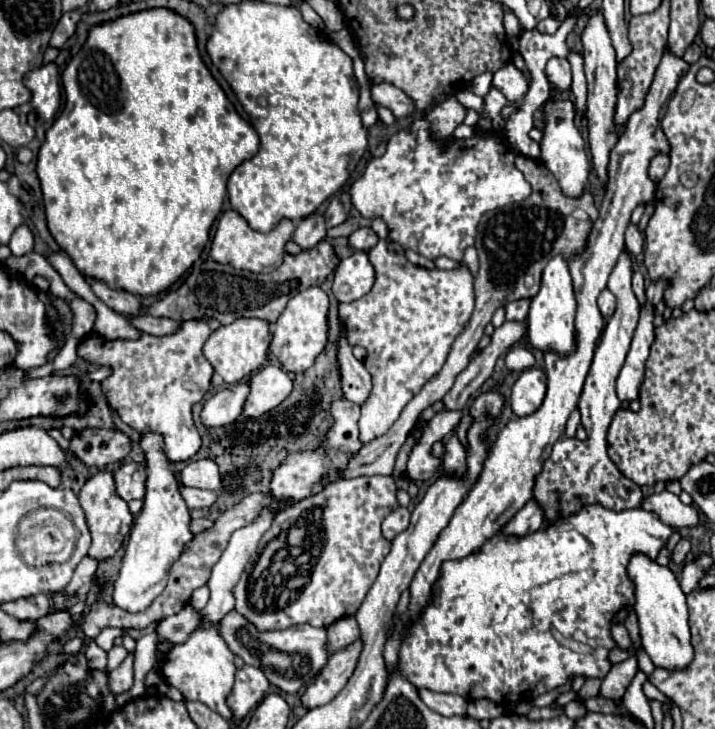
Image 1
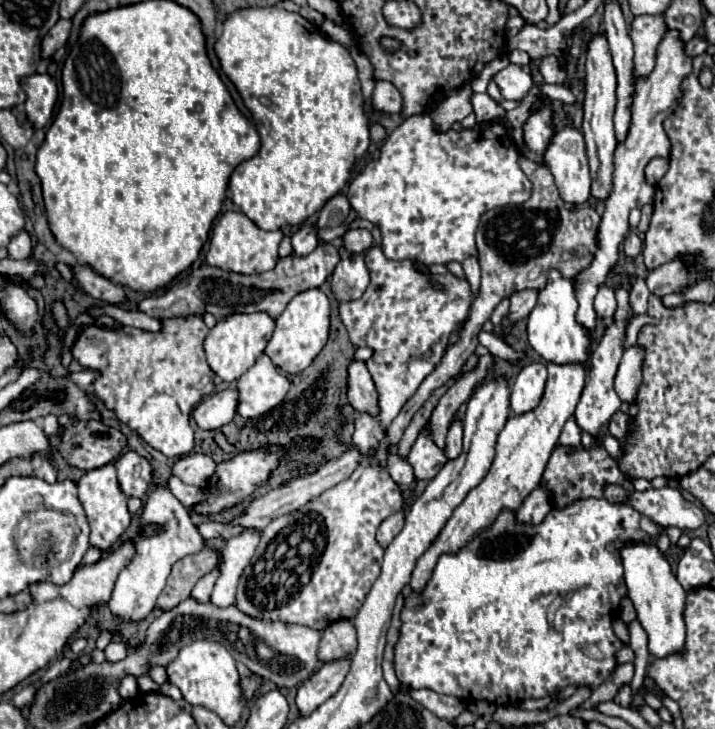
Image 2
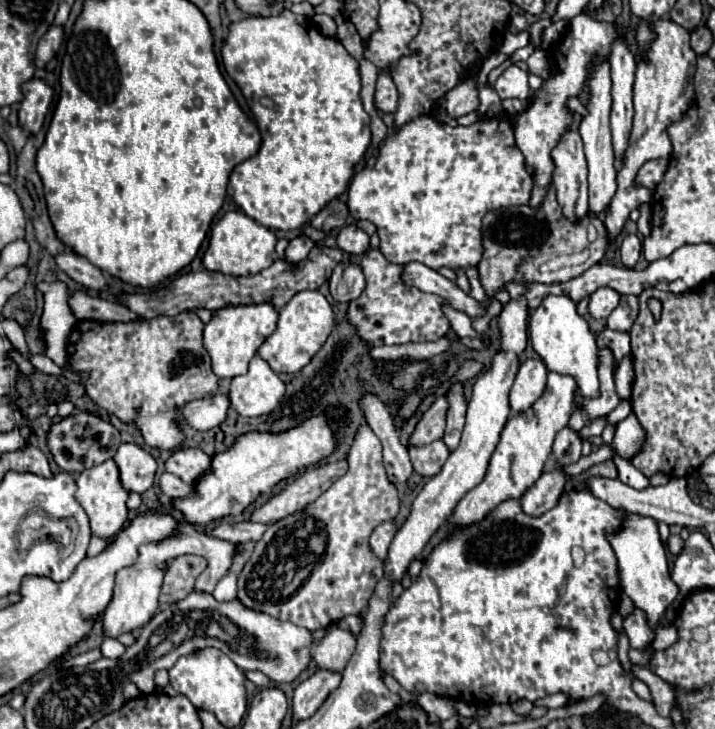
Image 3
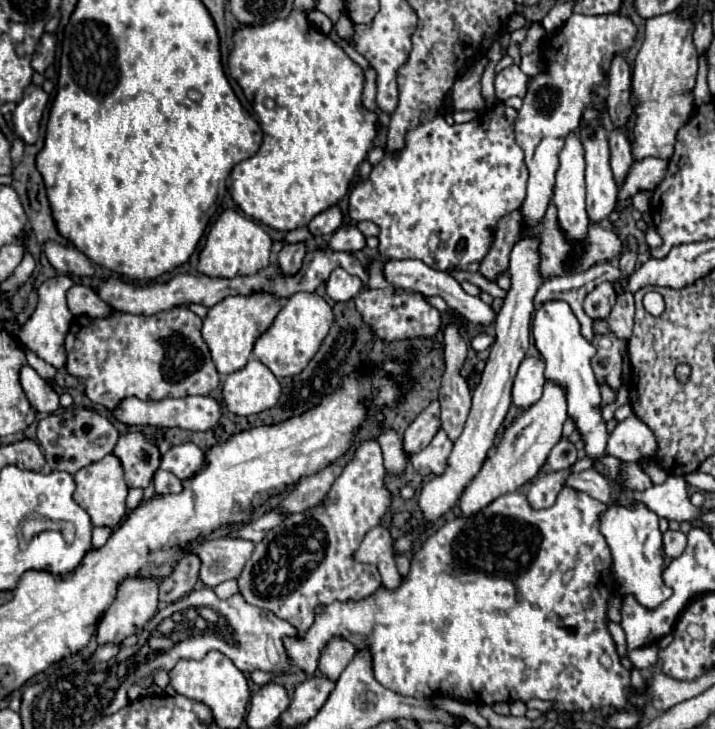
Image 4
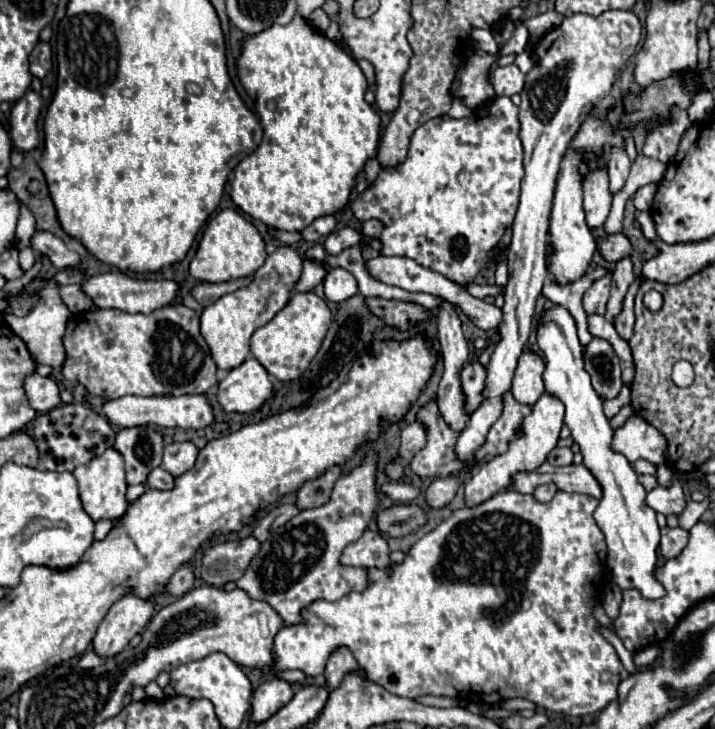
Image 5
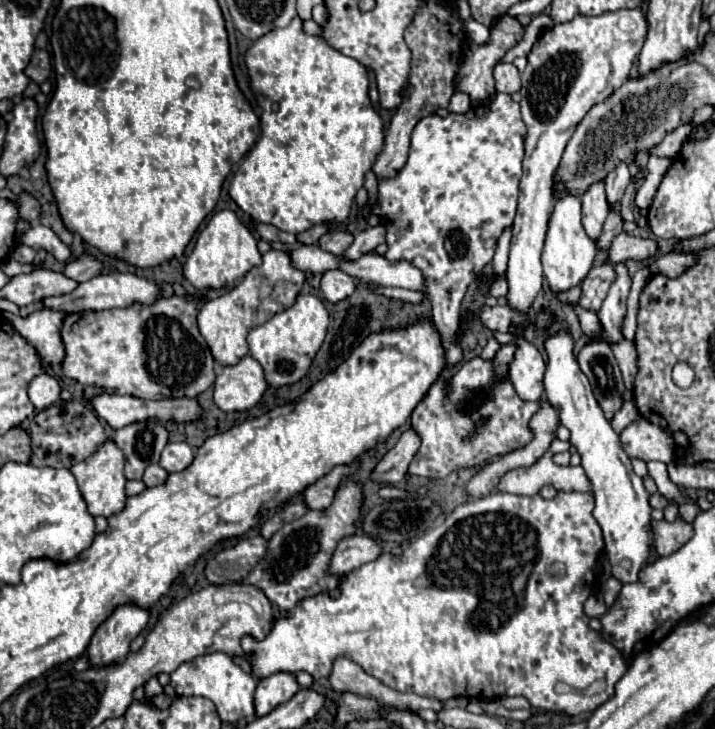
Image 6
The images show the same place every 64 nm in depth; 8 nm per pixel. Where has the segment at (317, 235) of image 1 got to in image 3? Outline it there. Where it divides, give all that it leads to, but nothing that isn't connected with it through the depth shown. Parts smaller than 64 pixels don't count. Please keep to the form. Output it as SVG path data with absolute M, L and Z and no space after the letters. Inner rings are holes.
M296 236L296 238L292 238L290 244L288 244L288 248L286 248L286 252L284 252L284 260L290 262L292 266L296 266L298 262L302 262L302 260L306 258L306 254L312 250L312 246L314 246L314 242L312 242L310 238L306 238L306 236Z

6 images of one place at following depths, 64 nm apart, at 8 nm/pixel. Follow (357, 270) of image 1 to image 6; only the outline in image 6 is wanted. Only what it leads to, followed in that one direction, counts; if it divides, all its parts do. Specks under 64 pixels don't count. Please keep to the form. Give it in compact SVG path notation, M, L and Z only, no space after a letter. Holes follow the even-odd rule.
M328 270L322 276L320 290L324 292L322 296L328 302L340 302L342 298L348 298L356 290L356 282L348 274L342 274L342 270Z

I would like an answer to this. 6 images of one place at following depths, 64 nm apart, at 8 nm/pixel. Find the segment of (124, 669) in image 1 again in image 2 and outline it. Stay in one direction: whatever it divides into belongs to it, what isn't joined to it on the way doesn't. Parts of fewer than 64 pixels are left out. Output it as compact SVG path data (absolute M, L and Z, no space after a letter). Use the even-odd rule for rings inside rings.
M126 676L126 678L120 682L118 692L120 692L120 696L122 696L124 700L136 696L136 694L138 694L138 684L136 684L136 680L134 680L132 676Z

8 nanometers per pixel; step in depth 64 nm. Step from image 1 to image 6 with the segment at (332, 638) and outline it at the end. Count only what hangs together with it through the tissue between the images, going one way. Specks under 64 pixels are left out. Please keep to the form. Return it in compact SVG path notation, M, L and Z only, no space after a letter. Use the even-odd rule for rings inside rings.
M338 658L334 662L332 674L330 674L330 684L334 690L342 690L342 692L354 692L362 698L374 698L378 702L390 704L390 706L408 706L412 710L420 710L420 708L432 708L432 710L440 710L444 702L438 700L430 700L412 692L398 692L390 686L386 686L384 682L380 682L378 678L366 674L358 664L350 662L348 658Z

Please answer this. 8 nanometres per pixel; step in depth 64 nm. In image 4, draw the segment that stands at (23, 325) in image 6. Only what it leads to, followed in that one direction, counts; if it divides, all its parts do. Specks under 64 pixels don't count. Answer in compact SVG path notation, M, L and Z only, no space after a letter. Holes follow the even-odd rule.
M60 274L60 276L46 280L38 290L40 300L38 300L34 314L24 324L18 324L18 338L22 340L22 344L26 344L26 348L30 352L34 352L38 358L52 364L54 368L62 368L66 362L64 336L66 336L66 332L70 328L70 320L72 320L72 314L66 306L66 290L72 284L74 284L74 278L68 274Z

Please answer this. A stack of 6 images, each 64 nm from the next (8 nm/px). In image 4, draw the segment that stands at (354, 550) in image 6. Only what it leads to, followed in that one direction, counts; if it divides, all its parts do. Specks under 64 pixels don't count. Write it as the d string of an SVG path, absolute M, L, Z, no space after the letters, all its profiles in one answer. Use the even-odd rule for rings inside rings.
M376 526L376 528L368 530L360 548L354 552L354 558L358 562L366 562L366 564L376 566L378 572L382 574L382 584L386 588L390 588L390 590L398 588L400 574L394 564L392 538L390 538L390 530L386 526Z

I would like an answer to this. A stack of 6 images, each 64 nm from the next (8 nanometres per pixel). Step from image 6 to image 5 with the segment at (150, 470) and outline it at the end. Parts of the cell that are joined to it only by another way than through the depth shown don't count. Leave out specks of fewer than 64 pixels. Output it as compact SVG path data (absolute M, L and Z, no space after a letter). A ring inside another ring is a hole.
M154 468L150 474L148 474L148 480L146 480L146 486L148 488L158 488L158 490L170 490L174 486L174 476L162 468Z

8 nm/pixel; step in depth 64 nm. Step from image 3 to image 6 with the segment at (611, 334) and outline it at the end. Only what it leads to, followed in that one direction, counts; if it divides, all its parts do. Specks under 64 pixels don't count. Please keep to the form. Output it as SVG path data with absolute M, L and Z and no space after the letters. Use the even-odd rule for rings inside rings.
M604 342L584 346L578 354L578 366L588 376L588 380L592 380L592 394L600 404L606 420L612 422L614 414L624 404L622 396L626 388L610 346L606 346Z

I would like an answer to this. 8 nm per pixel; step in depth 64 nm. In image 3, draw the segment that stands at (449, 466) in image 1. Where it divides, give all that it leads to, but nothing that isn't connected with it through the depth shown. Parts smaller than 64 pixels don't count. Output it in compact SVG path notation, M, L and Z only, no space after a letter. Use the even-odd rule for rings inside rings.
M456 382L446 392L448 398L448 412L446 412L446 430L444 430L444 442L450 450L454 450L460 442L460 434L464 428L464 416L466 416L466 392L464 384Z

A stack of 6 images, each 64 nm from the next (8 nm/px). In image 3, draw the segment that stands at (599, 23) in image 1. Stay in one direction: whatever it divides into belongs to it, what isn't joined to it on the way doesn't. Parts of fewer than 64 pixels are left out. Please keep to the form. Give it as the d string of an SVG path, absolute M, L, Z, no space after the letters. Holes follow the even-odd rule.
M596 64L590 72L590 104L588 116L580 122L580 136L584 142L584 152L588 160L588 202L592 214L602 214L608 210L614 194L616 194L616 170L614 170L614 150L610 142L610 64Z

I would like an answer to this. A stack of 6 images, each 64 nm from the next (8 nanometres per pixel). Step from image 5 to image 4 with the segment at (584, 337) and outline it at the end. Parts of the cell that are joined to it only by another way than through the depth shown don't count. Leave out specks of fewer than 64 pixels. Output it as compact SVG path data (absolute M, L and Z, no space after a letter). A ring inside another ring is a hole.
M602 262L602 264L594 264L584 272L574 272L574 274L564 274L564 276L556 276L546 280L534 302L536 304L544 304L548 300L562 300L566 304L570 304L574 316L580 322L580 332L582 336L590 342L594 338L594 330L592 330L592 318L590 316L582 316L580 306L586 298L586 294L590 290L594 290L594 286L602 284L602 282L616 282L620 278L620 270L614 268L610 262Z

